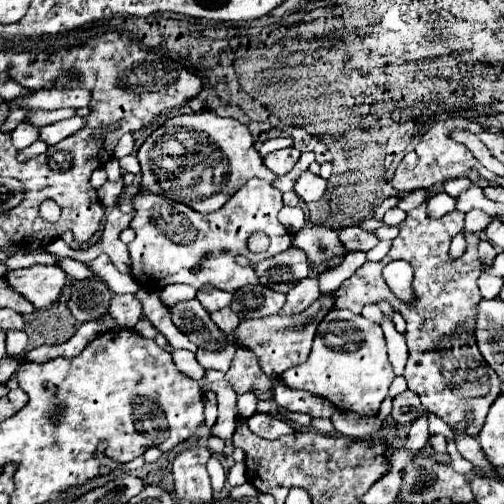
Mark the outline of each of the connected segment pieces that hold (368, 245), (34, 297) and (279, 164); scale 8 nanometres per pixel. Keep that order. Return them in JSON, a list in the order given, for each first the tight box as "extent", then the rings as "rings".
[{"extent":[338,226,380,252],"rings":[[[360,226],[344,228],[344,230],[340,230],[338,234],[340,234],[342,246],[344,246],[348,252],[354,252],[354,250],[368,252],[368,250],[372,250],[372,248],[380,242],[374,232],[366,232],[366,230],[362,230]]]},{"extent":[4,264,66,308],"rings":[[[44,264],[6,270],[4,280],[12,290],[22,294],[32,306],[38,308],[46,308],[54,300],[58,300],[60,292],[66,286],[66,274],[62,272],[62,268]]]},{"extent":[262,148,300,176],"rings":[[[286,148],[286,150],[276,150],[276,152],[268,154],[268,156],[264,156],[262,162],[276,176],[284,176],[294,168],[298,158],[300,158],[300,152],[296,148]]]}]

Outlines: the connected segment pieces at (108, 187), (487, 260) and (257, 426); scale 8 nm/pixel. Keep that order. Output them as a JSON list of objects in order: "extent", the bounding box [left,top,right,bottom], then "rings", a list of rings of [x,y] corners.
[{"extent":[97,176,125,207],"rings":[[[121,176],[116,182],[107,181],[97,190],[97,195],[105,207],[114,206],[120,196],[125,197],[123,192],[124,182]]]},{"extent":[480,240,498,266],"rings":[[[482,240],[482,242],[480,242],[480,260],[482,260],[486,266],[490,266],[490,264],[494,262],[496,254],[498,254],[498,250],[496,250],[488,240]]]},{"extent":[248,414,294,440],"rings":[[[254,414],[250,420],[248,420],[248,428],[252,432],[256,432],[258,436],[262,438],[268,438],[268,440],[276,440],[280,438],[282,434],[290,434],[294,432],[292,424],[282,418],[282,416],[272,416],[272,414]]]}]

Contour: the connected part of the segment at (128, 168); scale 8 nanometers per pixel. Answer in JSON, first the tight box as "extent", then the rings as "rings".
{"extent":[120,154,140,174],"rings":[[[134,154],[120,158],[120,166],[122,166],[124,172],[130,172],[130,174],[138,174],[140,172],[140,162],[138,162],[138,158]]]}

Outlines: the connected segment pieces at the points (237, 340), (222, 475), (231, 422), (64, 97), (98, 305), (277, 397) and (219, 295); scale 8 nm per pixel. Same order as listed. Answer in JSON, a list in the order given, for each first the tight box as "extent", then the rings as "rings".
[{"extent":[224,292,336,378],"rings":[[[334,292],[320,294],[320,298],[302,312],[296,312],[292,316],[274,314],[274,316],[266,316],[266,318],[242,320],[238,324],[238,328],[232,330],[230,334],[224,334],[224,338],[226,338],[226,342],[232,342],[236,346],[244,346],[244,348],[252,350],[260,368],[266,372],[266,376],[276,378],[286,368],[290,368],[294,364],[302,364],[302,360],[306,360],[306,356],[310,354],[310,346],[312,346],[316,328],[324,320],[324,316],[334,308],[334,302],[336,302]]]},{"extent":[208,456,226,492],"rings":[[[212,456],[212,458],[208,460],[208,474],[210,474],[210,478],[212,478],[212,488],[214,488],[216,492],[220,492],[220,490],[224,488],[224,482],[226,482],[226,470],[224,470],[222,462],[220,462],[216,456]]]},{"extent":[210,378,238,442],"rings":[[[226,378],[216,380],[210,386],[210,390],[216,392],[216,400],[218,400],[218,422],[214,424],[212,434],[218,438],[224,438],[226,442],[232,440],[234,428],[236,428],[236,398],[238,398],[238,394],[230,386],[232,384]]]},{"extent":[12,90,90,110],"rings":[[[34,90],[30,96],[16,98],[12,103],[26,110],[58,110],[58,108],[82,108],[90,102],[90,90]]]},{"extent":[68,278,112,322],"rings":[[[98,278],[70,280],[68,308],[72,316],[80,322],[98,320],[102,314],[106,314],[110,298],[112,298],[112,292]]]},{"extent":[274,378,334,418],"rings":[[[278,378],[274,380],[274,402],[290,412],[304,412],[318,418],[330,418],[334,412],[334,406],[328,400],[310,396],[308,392],[294,392],[292,388],[286,388]]]},{"extent":[196,286,232,312],"rings":[[[202,286],[198,290],[198,296],[196,296],[202,306],[208,310],[208,312],[214,312],[216,308],[222,308],[222,306],[230,306],[230,300],[232,300],[232,294],[230,292],[224,292],[224,290],[218,290],[214,286]]]}]

